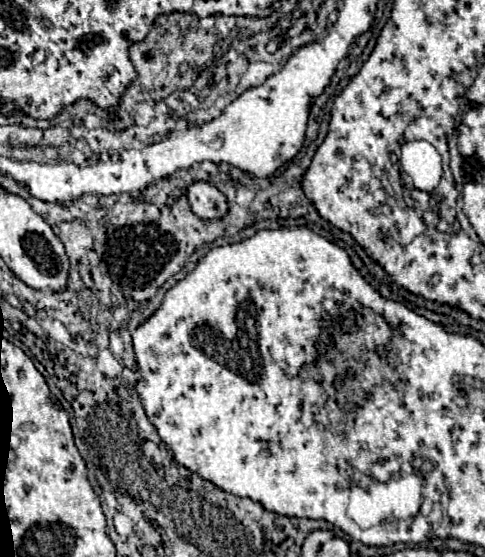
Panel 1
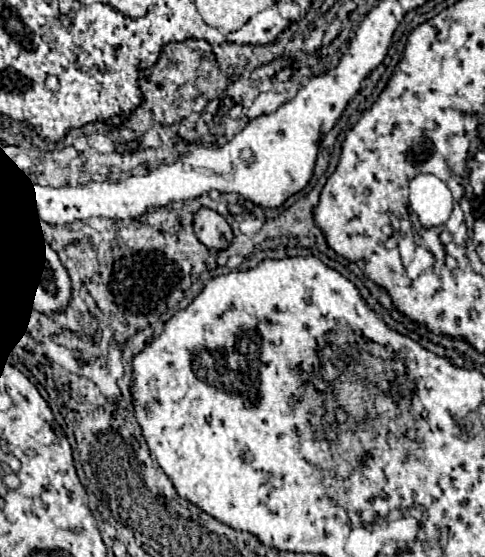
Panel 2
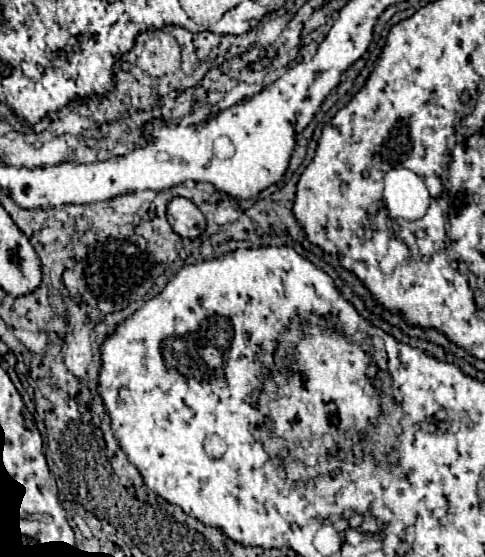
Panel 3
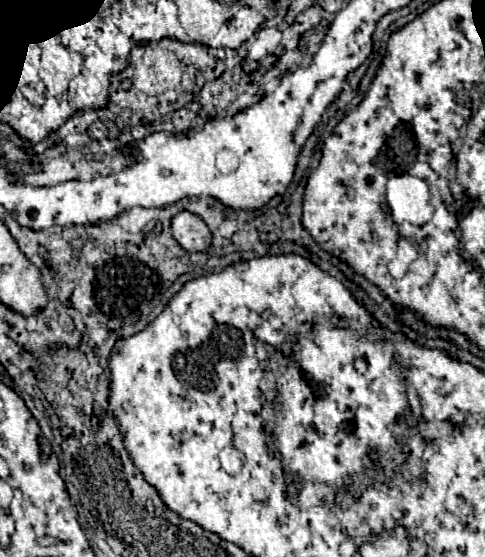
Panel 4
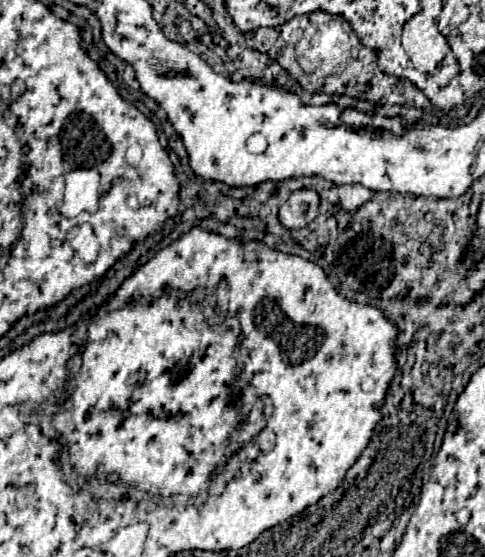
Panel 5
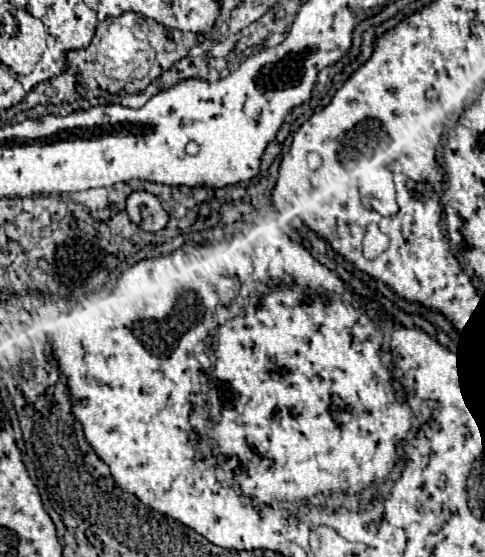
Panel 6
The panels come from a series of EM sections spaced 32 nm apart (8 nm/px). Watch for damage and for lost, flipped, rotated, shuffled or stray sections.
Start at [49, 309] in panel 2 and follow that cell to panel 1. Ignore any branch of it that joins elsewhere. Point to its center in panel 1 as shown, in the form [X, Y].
[25, 242]

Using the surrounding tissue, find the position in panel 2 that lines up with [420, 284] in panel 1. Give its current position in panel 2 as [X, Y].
[425, 320]

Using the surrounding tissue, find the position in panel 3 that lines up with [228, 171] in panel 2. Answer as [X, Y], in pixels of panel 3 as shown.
[204, 162]

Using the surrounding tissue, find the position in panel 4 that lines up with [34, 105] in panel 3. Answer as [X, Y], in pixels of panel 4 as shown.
[35, 129]

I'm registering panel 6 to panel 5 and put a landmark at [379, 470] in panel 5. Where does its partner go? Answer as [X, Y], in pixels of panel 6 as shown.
[78, 466]

